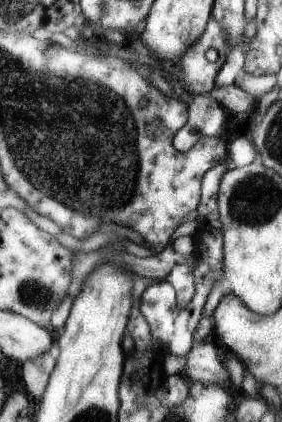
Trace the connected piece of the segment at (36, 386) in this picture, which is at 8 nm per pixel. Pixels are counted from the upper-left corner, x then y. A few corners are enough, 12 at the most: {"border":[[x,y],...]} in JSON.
{"border":[[59,352],[47,353],[22,364],[23,381],[33,397],[42,399]]}

